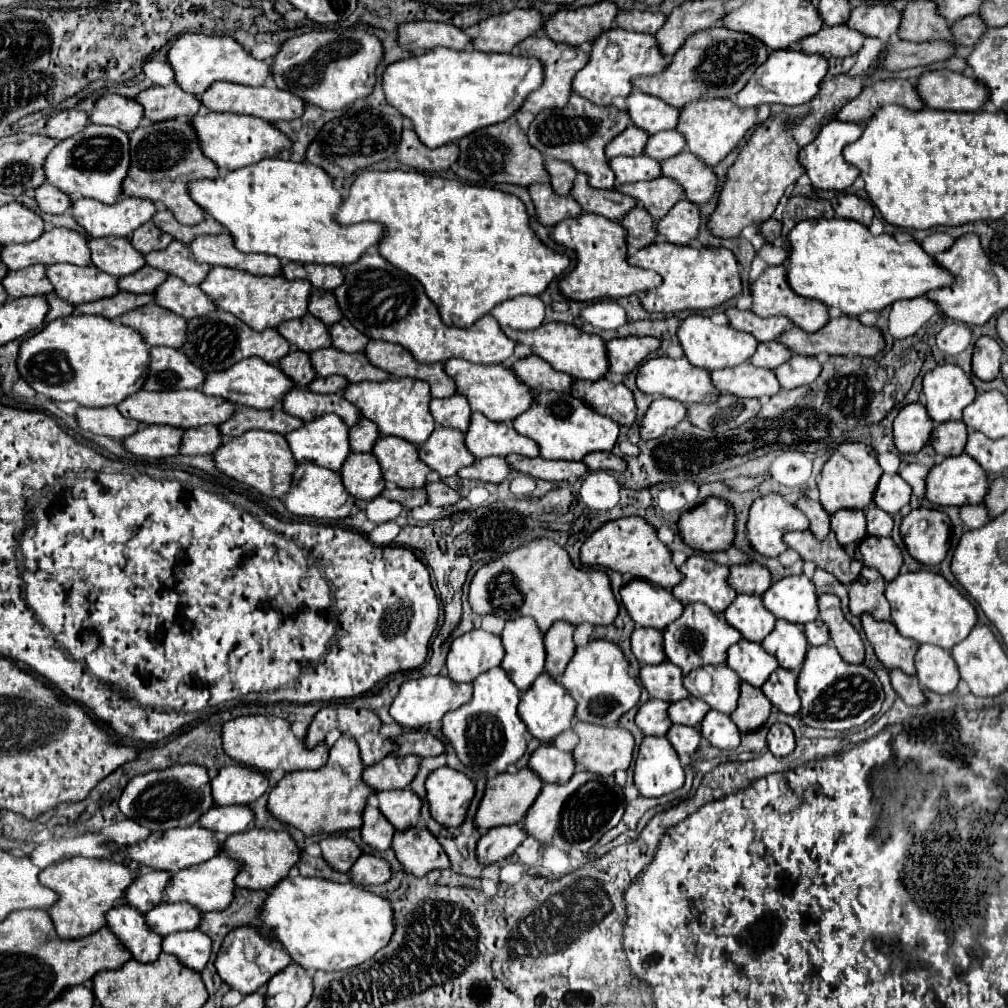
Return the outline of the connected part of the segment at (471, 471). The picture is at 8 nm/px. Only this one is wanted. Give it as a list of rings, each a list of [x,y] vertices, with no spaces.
[[[490,456],[490,458],[482,458],[476,460],[472,466],[466,466],[458,472],[458,476],[462,478],[474,478],[474,480],[482,480],[482,482],[504,482],[510,474],[510,464],[506,464],[506,458],[502,456]]]

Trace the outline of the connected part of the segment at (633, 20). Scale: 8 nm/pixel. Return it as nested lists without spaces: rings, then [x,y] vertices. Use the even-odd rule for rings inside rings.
[[[650,10],[620,12],[616,16],[616,26],[632,32],[646,32],[646,34],[656,34],[664,22],[666,22],[666,16],[662,12],[650,12]]]

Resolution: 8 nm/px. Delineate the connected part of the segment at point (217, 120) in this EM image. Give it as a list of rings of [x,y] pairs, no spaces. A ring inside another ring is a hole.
[[[212,112],[208,116],[194,116],[190,118],[190,122],[198,132],[202,152],[220,168],[222,174],[260,162],[264,158],[274,158],[278,152],[290,148],[290,140],[286,140],[286,136],[278,132],[278,128],[256,116]]]

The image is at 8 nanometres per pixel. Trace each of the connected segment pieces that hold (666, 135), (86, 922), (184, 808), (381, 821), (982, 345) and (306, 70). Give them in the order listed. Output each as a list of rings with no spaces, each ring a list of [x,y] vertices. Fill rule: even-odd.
[[[664,130],[654,136],[650,136],[646,144],[646,154],[654,160],[668,160],[670,156],[680,154],[686,148],[686,142],[682,140],[682,134],[676,130]]]
[[[74,856],[44,868],[38,880],[42,886],[58,894],[58,902],[48,910],[48,914],[54,922],[58,936],[64,940],[70,940],[70,938],[84,938],[100,930],[106,924],[104,912],[110,910],[118,898],[124,896],[124,890],[132,884],[134,876],[130,874],[124,862]]]
[[[184,764],[184,766],[170,766],[164,770],[156,770],[150,774],[134,776],[122,796],[120,796],[120,810],[126,818],[146,826],[152,832],[164,832],[168,828],[184,828],[192,826],[206,810],[212,808],[212,794],[210,794],[210,778],[204,766],[198,764]]]
[[[366,806],[364,812],[362,812],[362,828],[360,828],[360,834],[362,834],[362,840],[378,850],[378,852],[384,852],[390,848],[392,844],[392,836],[394,836],[394,826],[382,816],[382,812],[378,808],[372,808],[372,806]]]
[[[990,336],[978,338],[974,356],[972,356],[974,376],[984,382],[994,380],[1000,374],[1000,356],[1002,356],[1002,348],[994,338]]]
[[[364,30],[306,32],[282,44],[272,64],[272,80],[278,88],[300,96],[304,102],[324,110],[342,110],[352,102],[372,94],[376,66],[384,56],[380,38]]]

